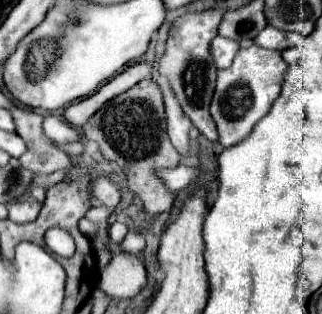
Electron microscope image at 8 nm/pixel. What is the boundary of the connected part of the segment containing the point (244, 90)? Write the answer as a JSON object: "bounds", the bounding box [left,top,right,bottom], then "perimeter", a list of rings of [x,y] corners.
{"bounds":[210,45,288,147],"perimeter":[[[258,45],[240,49],[232,65],[228,69],[218,71],[218,81],[216,81],[216,91],[210,103],[210,113],[218,127],[220,143],[224,147],[232,147],[244,141],[252,133],[254,125],[270,111],[274,99],[280,95],[286,71],[288,71],[288,65],[280,57],[280,51],[278,51],[278,67],[276,67],[276,51],[262,49]]]}

